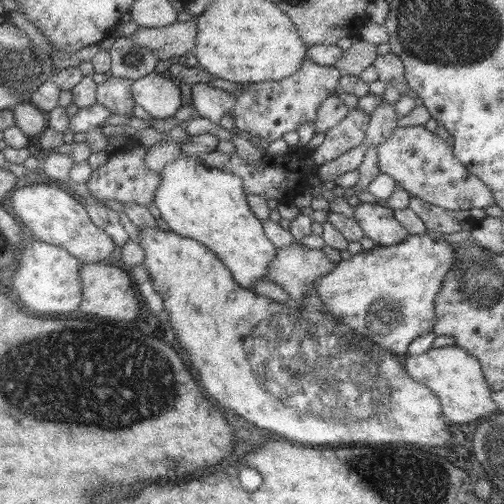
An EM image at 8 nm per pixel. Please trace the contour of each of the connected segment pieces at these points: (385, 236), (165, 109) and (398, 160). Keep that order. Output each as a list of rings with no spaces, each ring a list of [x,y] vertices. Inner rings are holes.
[[[360,203],[354,207],[354,217],[365,236],[380,246],[400,244],[409,232],[396,220],[394,210],[380,203]]]
[[[152,71],[146,76],[133,81],[132,96],[153,118],[170,118],[182,107],[180,87],[167,74]]]
[[[424,125],[396,127],[392,136],[382,142],[377,147],[378,167],[380,172],[392,177],[404,190],[407,190],[411,196],[415,196],[429,202],[430,205],[448,210],[470,210],[471,208],[488,208],[494,205],[494,195],[492,189],[484,184],[468,168],[454,156],[453,148],[448,147],[448,142],[430,130]]]

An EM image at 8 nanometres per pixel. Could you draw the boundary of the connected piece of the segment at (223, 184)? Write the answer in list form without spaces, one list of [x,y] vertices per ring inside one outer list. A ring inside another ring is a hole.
[[[181,153],[178,159],[168,163],[160,175],[160,184],[154,193],[154,204],[172,232],[197,240],[208,247],[228,267],[234,280],[242,288],[252,289],[256,280],[266,279],[268,267],[276,256],[277,248],[266,236],[263,222],[252,212],[240,176],[224,169],[208,167],[203,161],[203,155],[186,153]]]

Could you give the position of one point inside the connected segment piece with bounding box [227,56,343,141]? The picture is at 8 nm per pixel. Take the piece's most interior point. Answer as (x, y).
(269, 109)

